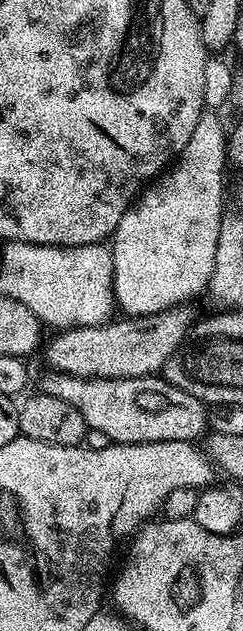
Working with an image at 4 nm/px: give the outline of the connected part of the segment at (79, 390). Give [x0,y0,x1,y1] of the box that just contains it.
[42,374,209,444]

